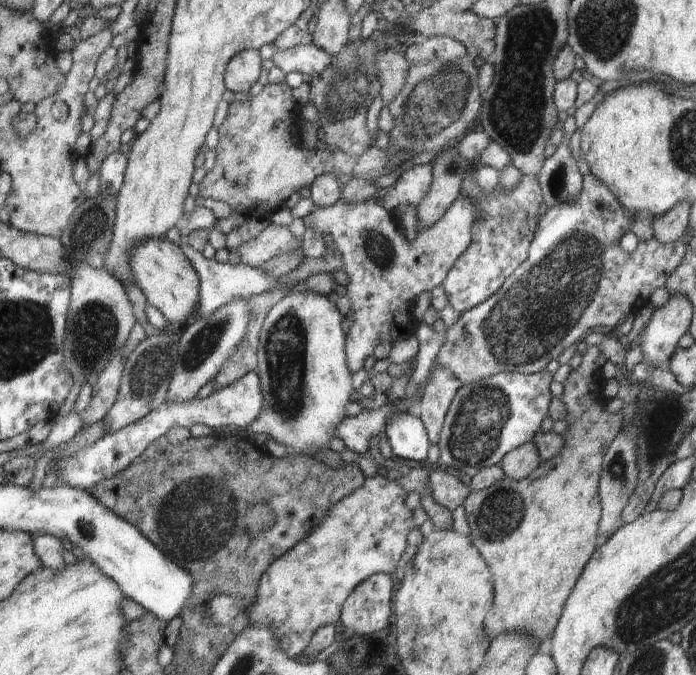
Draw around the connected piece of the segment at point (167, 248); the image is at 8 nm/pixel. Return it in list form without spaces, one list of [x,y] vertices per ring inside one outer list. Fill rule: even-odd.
[[[166,237],[146,238],[130,250],[130,270],[148,304],[164,314],[171,328],[184,327],[195,315],[200,290],[199,276],[184,252]]]

